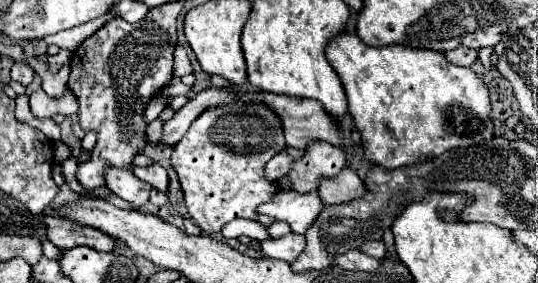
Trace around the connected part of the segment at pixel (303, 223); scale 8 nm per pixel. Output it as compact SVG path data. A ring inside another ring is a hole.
M281 191L271 203L259 205L259 213L271 215L277 221L287 221L293 233L305 233L323 209L323 201L317 191L299 193L299 191Z

